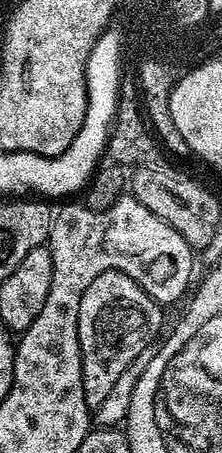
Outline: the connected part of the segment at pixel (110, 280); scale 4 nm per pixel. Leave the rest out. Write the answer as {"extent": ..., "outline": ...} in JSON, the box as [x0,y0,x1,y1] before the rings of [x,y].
{"extent":[77,270,163,408],"outline":[[[120,270],[101,272],[85,296],[81,296],[81,308],[77,316],[79,351],[81,352],[81,384],[85,388],[88,407],[97,408],[109,396],[113,384],[147,346],[160,337],[163,314],[160,303],[154,302],[140,283],[134,282]]]}

